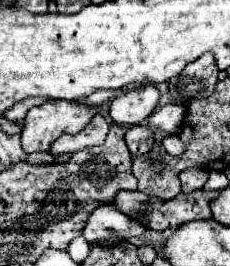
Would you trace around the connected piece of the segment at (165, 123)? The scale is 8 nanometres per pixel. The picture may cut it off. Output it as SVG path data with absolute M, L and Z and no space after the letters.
M164 105L162 109L154 111L150 117L148 117L148 123L152 127L158 127L166 133L174 133L174 129L178 125L182 125L182 119L184 119L184 107L180 105Z

